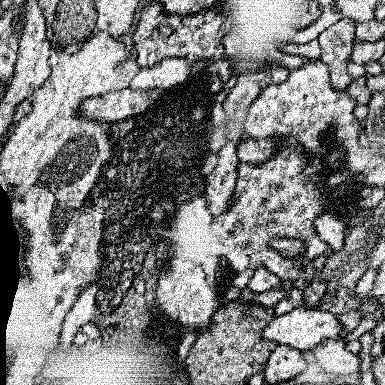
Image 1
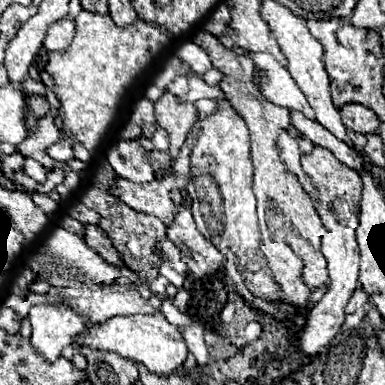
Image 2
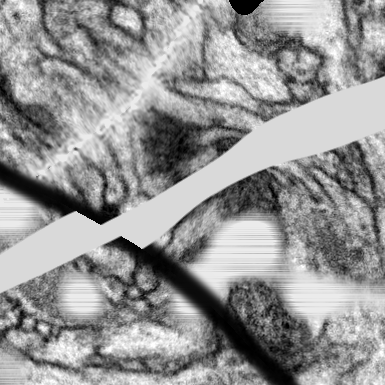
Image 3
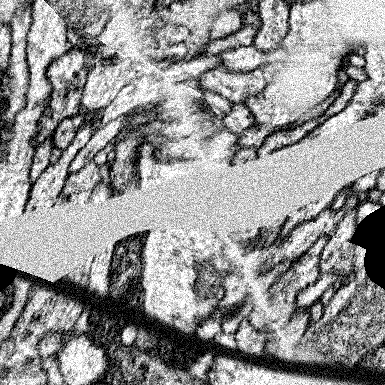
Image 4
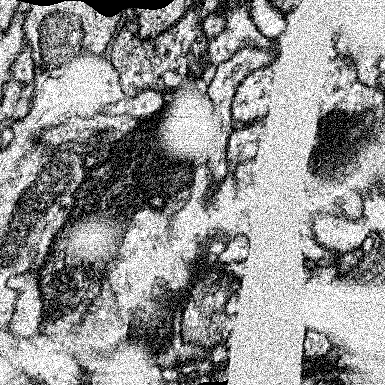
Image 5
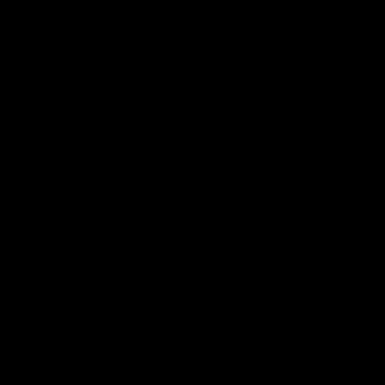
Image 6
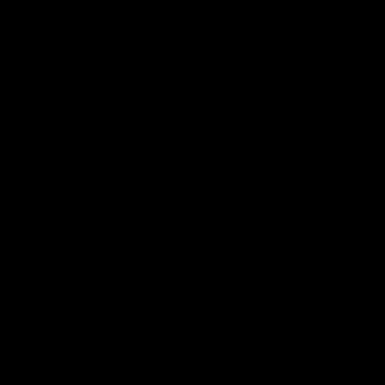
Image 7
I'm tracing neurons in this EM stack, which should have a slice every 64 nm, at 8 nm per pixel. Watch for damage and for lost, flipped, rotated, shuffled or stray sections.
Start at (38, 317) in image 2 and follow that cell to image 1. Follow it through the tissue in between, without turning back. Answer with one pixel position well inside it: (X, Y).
(334, 358)

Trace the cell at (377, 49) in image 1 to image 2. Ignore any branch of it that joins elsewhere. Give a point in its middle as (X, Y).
(58, 37)

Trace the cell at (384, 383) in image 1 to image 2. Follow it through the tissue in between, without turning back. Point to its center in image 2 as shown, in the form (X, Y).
(4, 318)

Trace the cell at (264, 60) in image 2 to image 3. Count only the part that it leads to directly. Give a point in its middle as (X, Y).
(226, 92)

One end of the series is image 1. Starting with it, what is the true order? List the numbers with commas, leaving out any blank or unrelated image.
1, 5, 3, 4, 2

